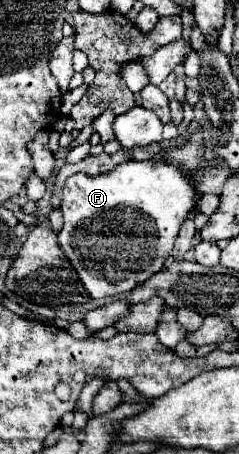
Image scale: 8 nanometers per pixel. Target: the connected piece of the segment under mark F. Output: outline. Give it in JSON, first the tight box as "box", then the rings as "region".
{"box":[58,126,206,300],"region":[[[202,126],[178,148],[162,150],[160,160],[128,160],[100,176],[74,174],[66,180],[62,194],[64,228],[58,234],[58,242],[62,244],[68,260],[72,260],[82,284],[88,288],[92,298],[98,300],[132,292],[138,284],[164,268],[164,260],[174,248],[182,222],[198,208],[200,192],[196,190],[194,180],[206,168],[206,150]]]}

